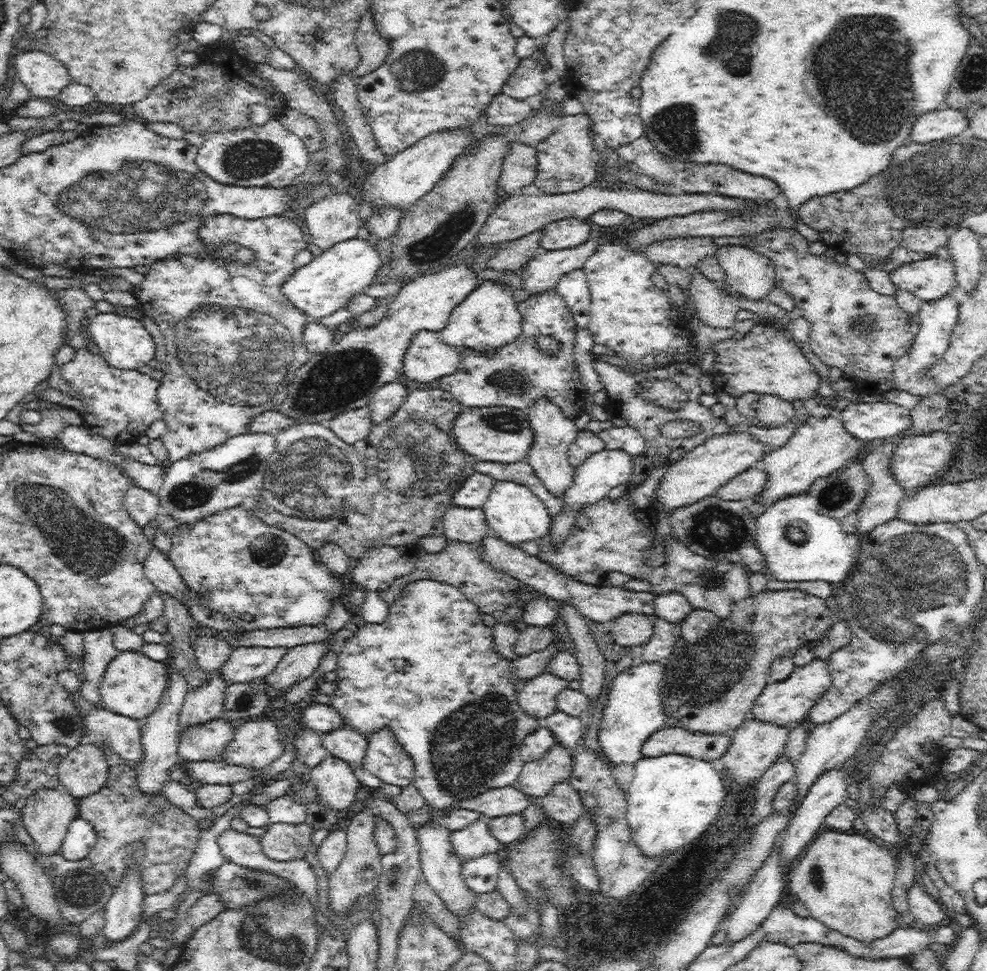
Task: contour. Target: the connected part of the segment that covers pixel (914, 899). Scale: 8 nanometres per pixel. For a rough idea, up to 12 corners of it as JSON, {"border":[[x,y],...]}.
{"border":[[919,879],[908,890],[914,920],[938,927],[950,917]]}

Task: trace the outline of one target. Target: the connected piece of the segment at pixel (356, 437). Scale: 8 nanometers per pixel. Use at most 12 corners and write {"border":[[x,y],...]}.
{"border":[[367,407],[339,414],[328,426],[353,445],[368,438],[373,427]]}

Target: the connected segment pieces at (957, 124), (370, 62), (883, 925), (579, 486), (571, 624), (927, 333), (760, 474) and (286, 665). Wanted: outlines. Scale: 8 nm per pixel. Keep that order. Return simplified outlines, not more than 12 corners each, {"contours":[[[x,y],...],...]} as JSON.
{"contours":[[[964,110],[921,114],[911,128],[920,144],[955,137],[969,126]],[[372,11],[363,14],[355,35],[360,64],[364,76],[382,66],[388,40],[376,31]],[[822,832],[787,870],[810,916],[862,942],[899,927],[897,856]],[[606,448],[575,467],[547,536],[561,545],[577,512],[628,483],[631,454]],[[569,602],[559,614],[575,644],[581,691],[588,702],[603,690],[604,655],[585,616]],[[958,300],[923,302],[910,350],[894,363],[894,389],[940,391],[925,370],[948,348]],[[750,467],[720,486],[722,500],[749,502],[765,490],[766,471]],[[328,643],[293,646],[264,679],[280,698],[312,676]]]}

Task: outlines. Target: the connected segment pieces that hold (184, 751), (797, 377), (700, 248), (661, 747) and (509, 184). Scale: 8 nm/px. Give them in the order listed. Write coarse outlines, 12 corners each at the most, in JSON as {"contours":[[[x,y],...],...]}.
{"contours":[[[218,718],[179,738],[182,762],[221,760],[236,728]],[[758,323],[725,339],[717,392],[789,401],[821,378],[786,328]],[[714,238],[659,240],[646,257],[656,265],[697,267],[717,254]],[[674,727],[654,732],[643,757],[682,754],[710,762],[729,750],[731,734]],[[513,139],[497,186],[514,194],[532,184],[538,161],[535,145]]]}

